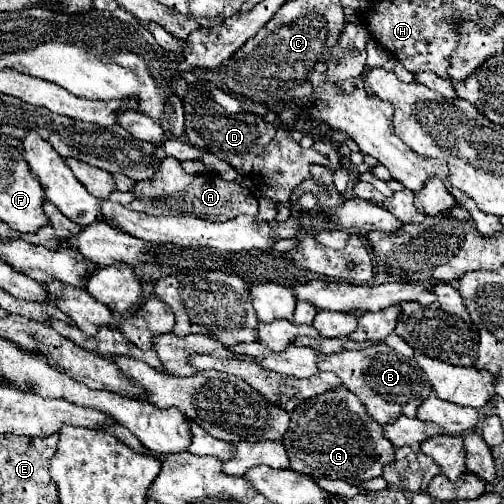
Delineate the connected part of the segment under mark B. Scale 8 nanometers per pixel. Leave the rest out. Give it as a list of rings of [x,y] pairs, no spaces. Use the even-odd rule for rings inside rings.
[[[376,343],[364,351],[342,351],[336,355],[322,355],[318,361],[320,371],[336,373],[348,391],[352,391],[368,409],[368,415],[380,425],[394,423],[398,415],[416,417],[420,403],[432,393],[428,377],[422,367],[408,357],[398,355],[386,343]]]

